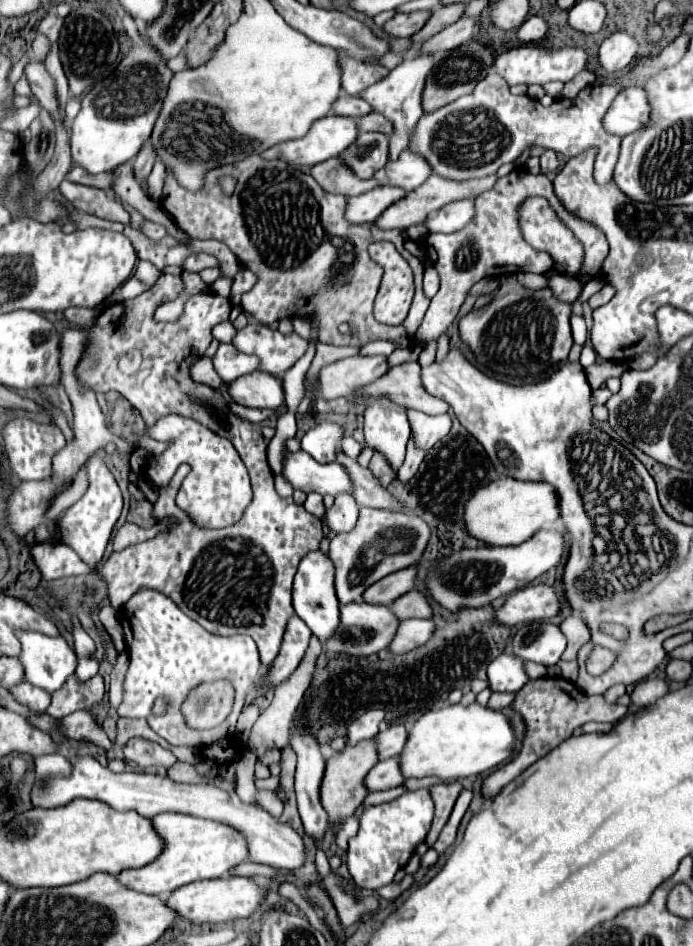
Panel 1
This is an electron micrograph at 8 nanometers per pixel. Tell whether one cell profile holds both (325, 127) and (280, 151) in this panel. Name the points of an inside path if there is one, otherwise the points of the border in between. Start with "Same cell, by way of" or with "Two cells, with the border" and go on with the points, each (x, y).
Same cell, by way of (299, 143)

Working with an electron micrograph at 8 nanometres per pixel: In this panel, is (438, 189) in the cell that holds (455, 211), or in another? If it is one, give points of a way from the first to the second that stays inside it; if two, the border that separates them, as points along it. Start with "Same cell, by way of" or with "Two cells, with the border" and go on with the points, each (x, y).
Two cells, with the border (423, 224), (426, 218), (435, 214), (435, 211), (441, 210), (442, 206), (446, 206), (447, 203), (474, 198)

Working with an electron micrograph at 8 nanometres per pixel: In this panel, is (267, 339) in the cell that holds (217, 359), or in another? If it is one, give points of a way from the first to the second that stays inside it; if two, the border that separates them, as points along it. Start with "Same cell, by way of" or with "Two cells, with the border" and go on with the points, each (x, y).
Two cells, with the border (232, 343), (236, 350), (239, 350), (244, 354), (254, 355), (255, 357), (258, 357), (259, 369)

